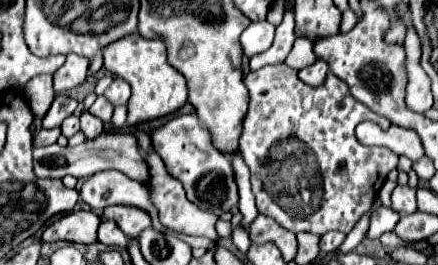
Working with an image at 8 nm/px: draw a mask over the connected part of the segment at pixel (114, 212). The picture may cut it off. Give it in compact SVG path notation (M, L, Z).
M107 207L101 213L101 221L109 219L113 219L127 237L139 237L139 233L151 225L149 215L145 215L145 211L137 211L137 207Z

